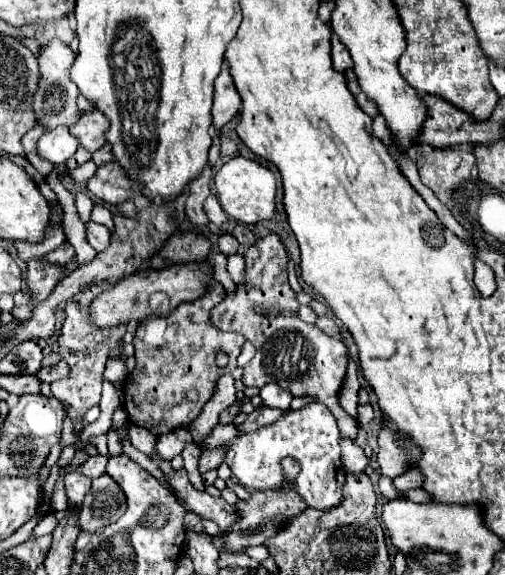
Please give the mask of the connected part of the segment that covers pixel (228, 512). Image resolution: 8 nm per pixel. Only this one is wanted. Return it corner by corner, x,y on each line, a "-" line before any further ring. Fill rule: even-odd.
154,452
150,456
150,460
160,468
160,472
164,474
166,482
174,488
174,494
178,498
178,502
188,510
188,512
194,512
202,518
208,518
208,520
214,520
220,530
228,530
228,526
232,526
236,522
236,514
234,514
234,508
220,496
220,498
214,498
198,488
194,488
188,480
188,472
186,468
178,468
174,470
170,460
162,460
158,452

